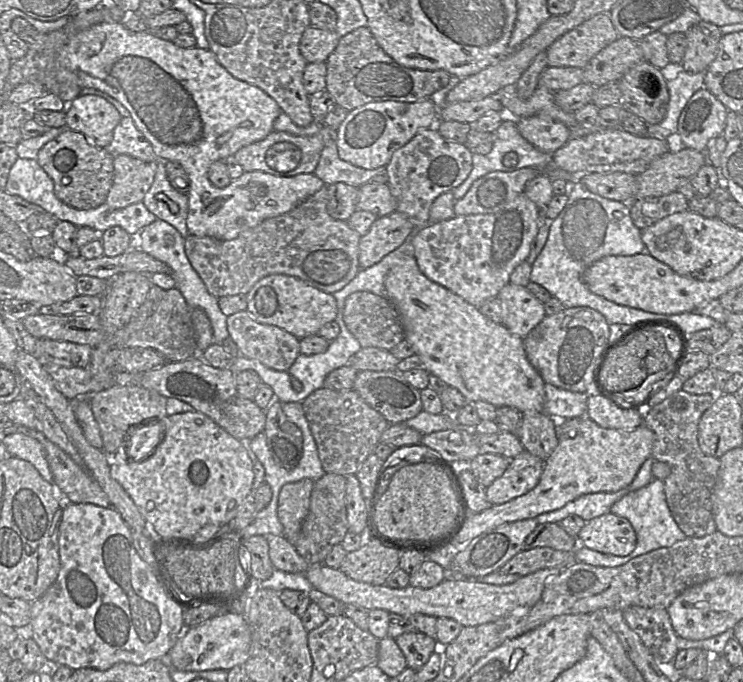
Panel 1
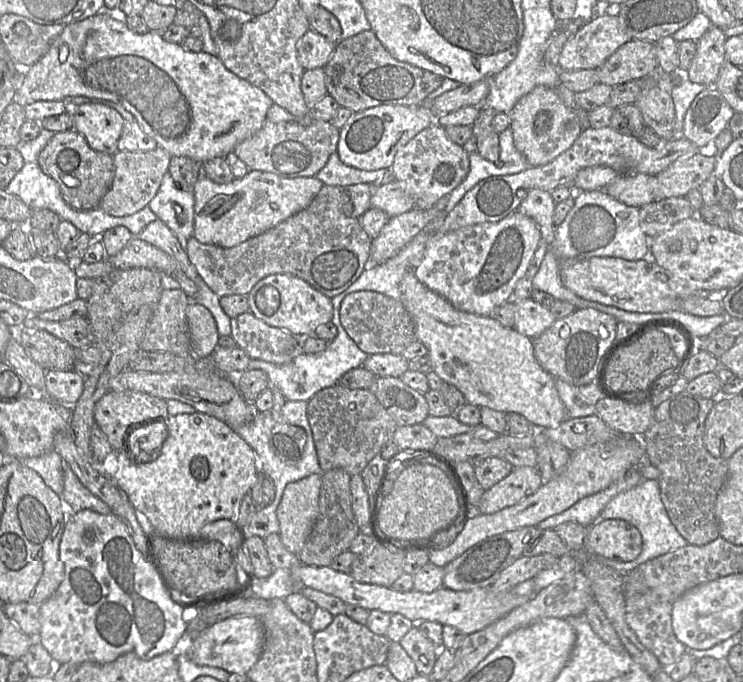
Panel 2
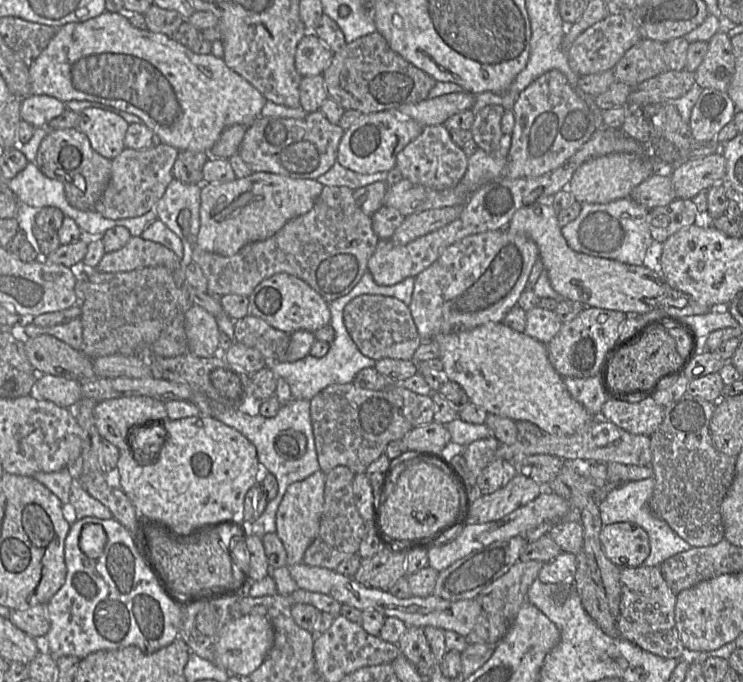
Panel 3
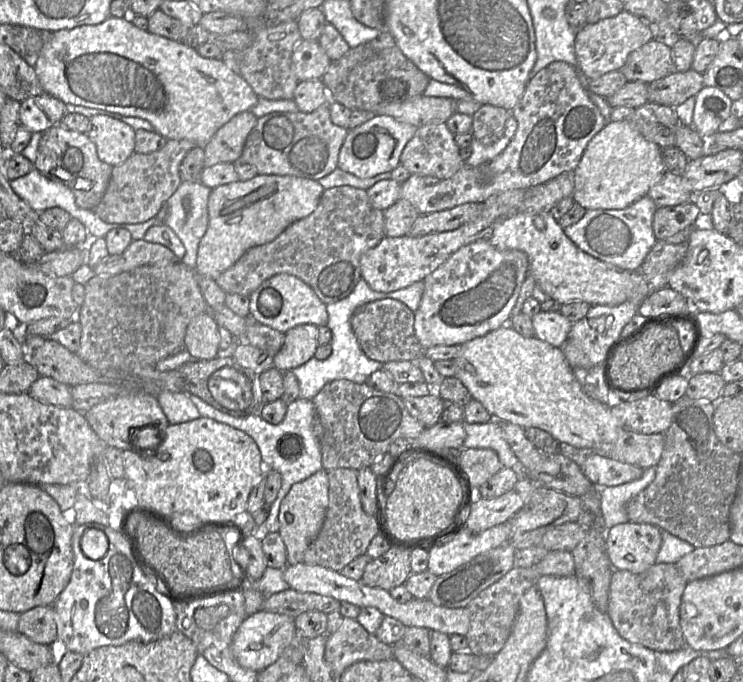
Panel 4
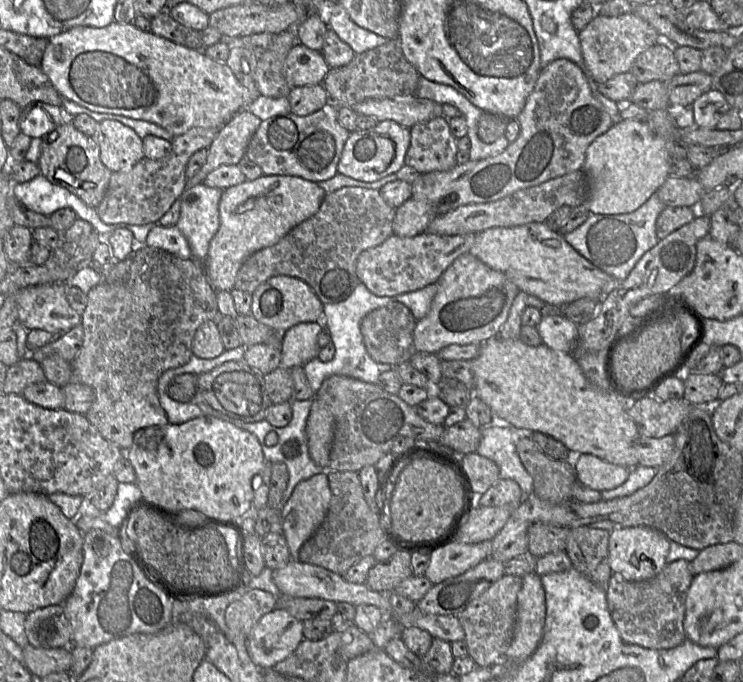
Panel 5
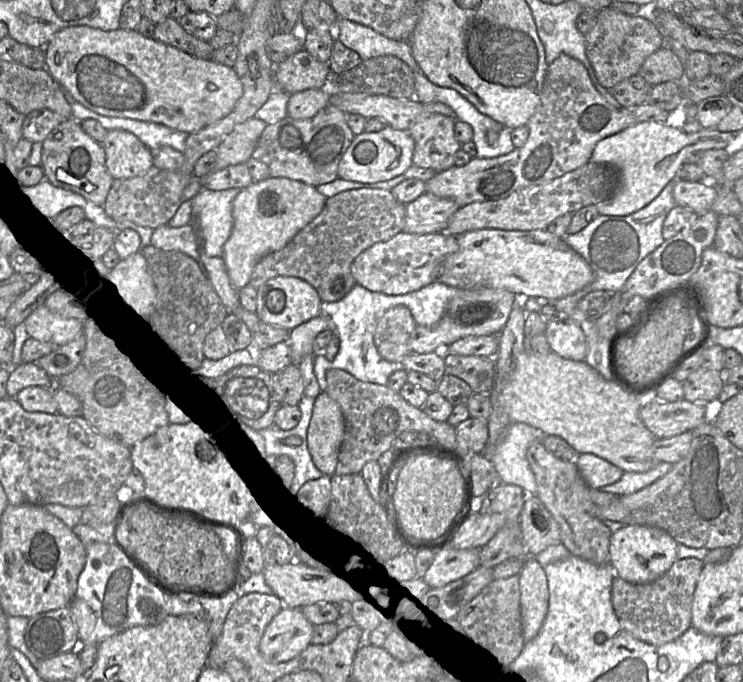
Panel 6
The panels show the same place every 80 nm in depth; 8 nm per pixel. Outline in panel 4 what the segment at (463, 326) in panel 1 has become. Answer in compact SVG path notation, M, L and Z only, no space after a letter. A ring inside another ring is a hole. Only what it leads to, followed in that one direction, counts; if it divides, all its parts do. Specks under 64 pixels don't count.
M509 325L461 344L454 360L457 364L455 377L467 388L471 397L483 405L493 420L509 422L522 428L540 428L559 443L584 449L615 441L624 428L611 412L610 404L601 403L582 390L560 348L535 336L523 337Z

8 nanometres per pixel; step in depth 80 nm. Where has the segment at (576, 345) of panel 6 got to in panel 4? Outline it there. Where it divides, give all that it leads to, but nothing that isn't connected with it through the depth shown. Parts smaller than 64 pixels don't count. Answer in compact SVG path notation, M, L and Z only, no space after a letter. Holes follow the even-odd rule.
M539 311L531 317L534 336L554 347L560 347L566 340L572 324L560 312Z

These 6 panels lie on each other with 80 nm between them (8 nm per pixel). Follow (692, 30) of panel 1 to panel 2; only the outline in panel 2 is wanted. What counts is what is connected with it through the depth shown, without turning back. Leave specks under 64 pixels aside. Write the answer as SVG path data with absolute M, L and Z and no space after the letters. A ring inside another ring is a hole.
M711 26L697 41L695 57L688 68L688 78L694 83L714 86L725 58L726 35L724 31Z

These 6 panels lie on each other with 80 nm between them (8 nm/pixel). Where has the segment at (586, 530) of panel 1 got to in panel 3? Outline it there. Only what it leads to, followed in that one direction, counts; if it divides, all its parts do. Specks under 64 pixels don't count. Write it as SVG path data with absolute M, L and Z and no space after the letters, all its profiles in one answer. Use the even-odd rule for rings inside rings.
M630 522L602 526L600 542L605 555L619 568L640 567L650 554L648 534Z

